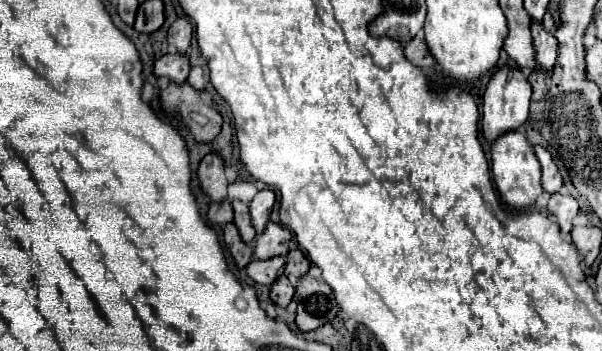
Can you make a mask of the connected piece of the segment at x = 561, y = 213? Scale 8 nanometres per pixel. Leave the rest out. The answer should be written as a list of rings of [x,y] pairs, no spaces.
[[[557,192],[557,194],[551,194],[549,198],[549,204],[547,204],[547,210],[553,212],[559,220],[559,228],[563,234],[569,234],[571,232],[571,222],[573,218],[577,216],[579,212],[579,204],[573,196],[569,194],[563,194],[563,192]]]

